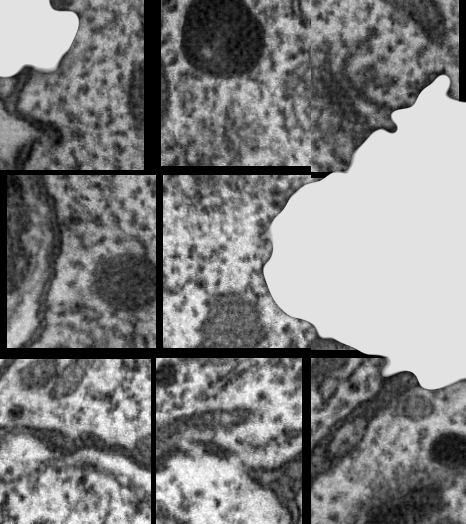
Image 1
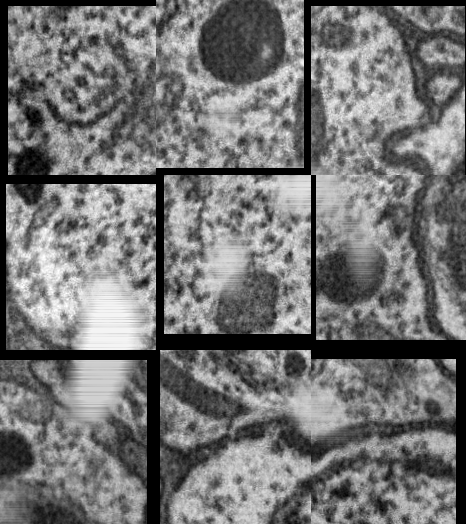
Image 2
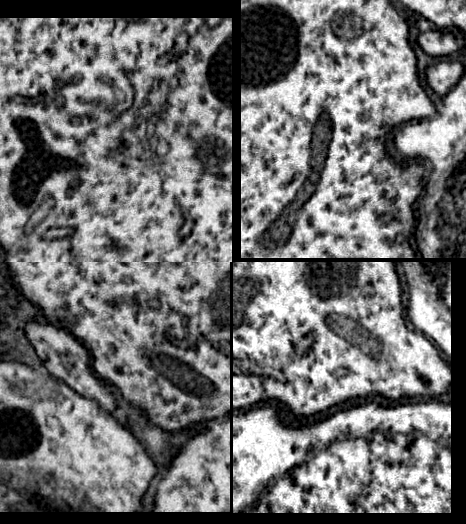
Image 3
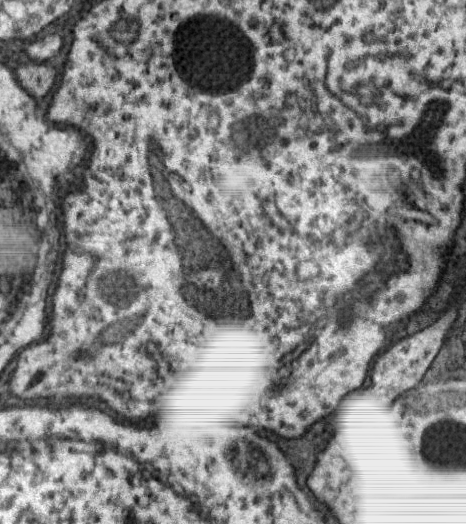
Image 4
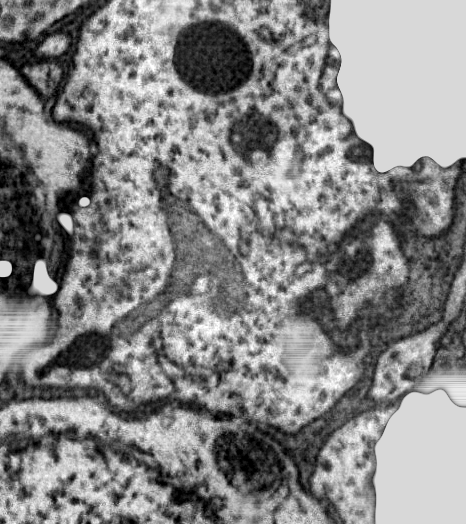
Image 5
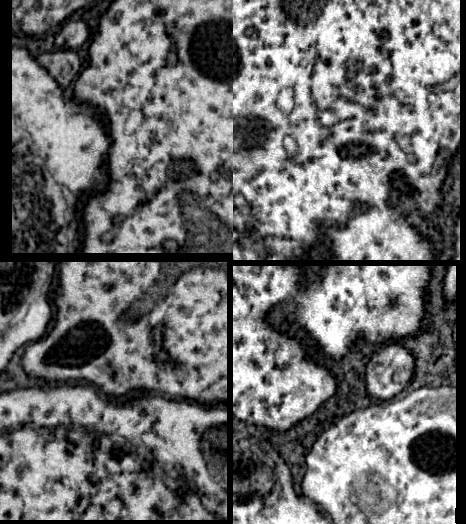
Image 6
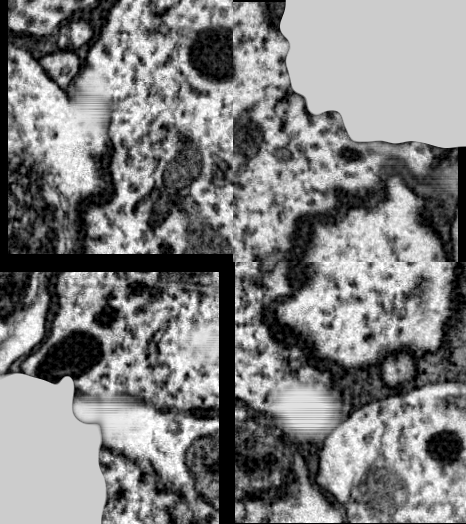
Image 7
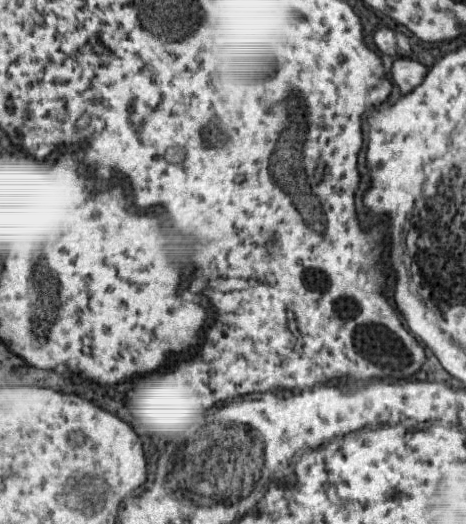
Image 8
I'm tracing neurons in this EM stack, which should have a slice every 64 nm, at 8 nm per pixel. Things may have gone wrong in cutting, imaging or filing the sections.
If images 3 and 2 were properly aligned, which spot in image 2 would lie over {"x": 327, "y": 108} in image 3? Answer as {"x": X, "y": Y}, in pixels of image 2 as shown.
{"x": 318, "y": 118}

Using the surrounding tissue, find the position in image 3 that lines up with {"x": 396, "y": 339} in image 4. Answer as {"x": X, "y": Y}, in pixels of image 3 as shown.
{"x": 66, "y": 326}

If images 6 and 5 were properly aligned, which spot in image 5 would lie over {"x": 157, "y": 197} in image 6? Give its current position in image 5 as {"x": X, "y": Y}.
{"x": 145, "y": 207}

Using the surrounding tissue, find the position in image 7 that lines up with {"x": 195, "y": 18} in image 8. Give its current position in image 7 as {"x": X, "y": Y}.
{"x": 261, "y": 19}

